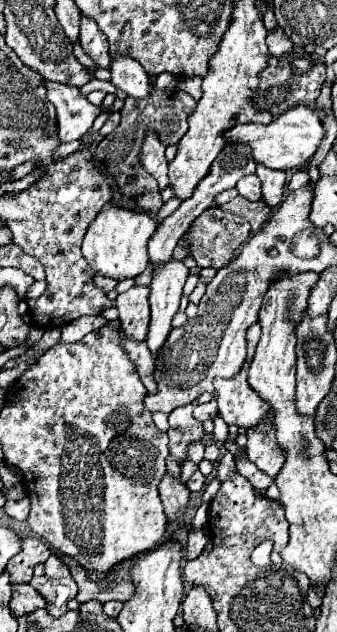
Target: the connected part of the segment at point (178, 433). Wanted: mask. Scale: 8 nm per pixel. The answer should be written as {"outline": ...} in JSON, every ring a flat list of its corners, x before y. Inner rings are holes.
{"outline":[[203,393,197,400,173,410,169,414,169,454,179,462,183,464,185,456,187,456,187,448,191,442,201,442,203,436,205,436,205,430,203,430,203,422,193,418,193,408,197,404,208,403,213,399,213,395,210,393]]}

